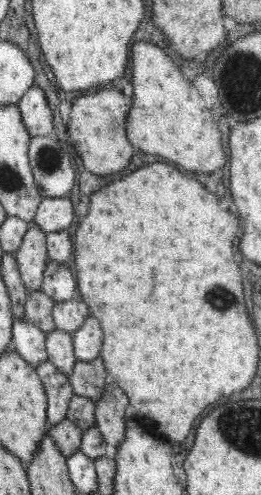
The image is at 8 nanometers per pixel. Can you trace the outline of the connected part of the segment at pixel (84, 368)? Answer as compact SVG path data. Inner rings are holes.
M100 355L90 362L80 362L77 359L68 378L70 390L94 402L102 398L108 381L107 370Z

